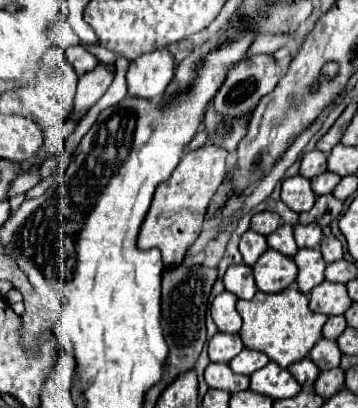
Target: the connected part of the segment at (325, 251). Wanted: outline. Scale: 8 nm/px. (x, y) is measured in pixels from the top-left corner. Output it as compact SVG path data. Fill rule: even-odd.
M334 235L324 237L320 243L320 253L326 263L334 263L334 261L342 259L342 243Z

